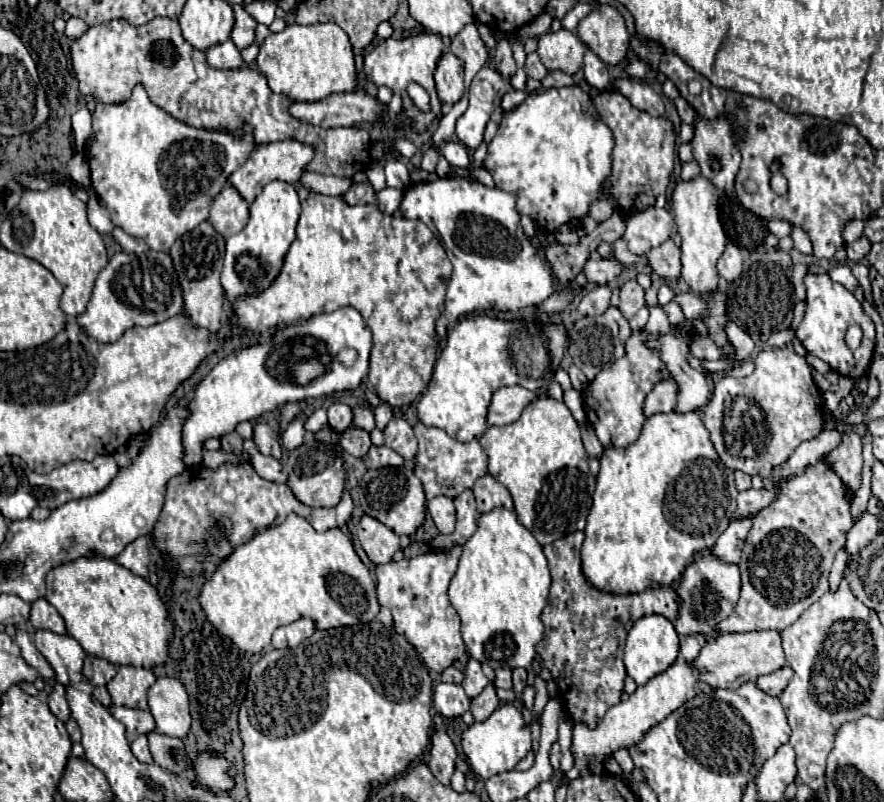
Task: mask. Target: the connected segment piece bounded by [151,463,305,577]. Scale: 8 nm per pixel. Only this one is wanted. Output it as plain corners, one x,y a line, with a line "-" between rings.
221,465
217,471
211,471
207,467
199,469
187,469
185,473
173,477
167,485
165,505
159,515
159,521
151,533
155,545
161,551
169,551
175,561
179,563
175,569
183,575
199,575
199,573
213,573
217,563
233,553
235,547
249,541
259,529
271,527
281,523
289,513
297,513
305,517
305,505
295,499
291,491
287,491
287,485
277,485
267,479
261,479
251,465

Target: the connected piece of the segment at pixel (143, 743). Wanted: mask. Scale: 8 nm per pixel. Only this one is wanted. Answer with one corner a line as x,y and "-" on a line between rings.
139,735
133,743
131,743
131,751
133,755
141,761
141,763
153,763
153,757
149,753
149,745
147,745
147,737

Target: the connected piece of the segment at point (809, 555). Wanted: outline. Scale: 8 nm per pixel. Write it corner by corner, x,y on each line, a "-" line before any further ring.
819,461
799,477
793,477
789,481
783,481
781,491
773,499
769,507
765,507
755,519
753,527
745,539
743,557
739,563
741,569
741,597
737,601
737,607
733,613
723,619
713,633
705,635
705,641
713,641
723,633
747,633
747,631
759,631
759,629
785,629
793,625
799,615
811,607
825,591
829,589
827,577
835,559
835,553
845,547
845,533
853,525
853,517
849,511
853,499
853,491
843,485
843,481
837,477
837,473
825,463

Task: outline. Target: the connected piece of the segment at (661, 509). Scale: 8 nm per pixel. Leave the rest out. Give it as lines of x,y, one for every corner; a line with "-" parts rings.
671,411
671,413
661,413
661,415
651,415
643,429
641,429
641,435
635,443
627,445
627,447
605,447
603,455
601,455
601,469
599,469
599,475
597,475
597,489
593,493
593,505
591,505
591,511
587,515
587,527
585,527
585,541
583,541
583,547
581,547
581,567
583,567
583,573
585,577
589,579
589,583
601,591
609,591
609,593
639,593
639,591
645,591
649,587
655,587
655,585
673,585
681,579
683,571
685,571
685,565
693,559
693,553
703,549
703,547
713,547
717,537
721,535
721,531
725,531
725,527
729,525
729,517
731,513
735,511
735,499
737,499
737,489
735,489
735,477
733,477
733,471
727,469
711,439
709,439
709,431
707,427
703,425
703,419
697,411
687,411
687,413
677,413
677,411

